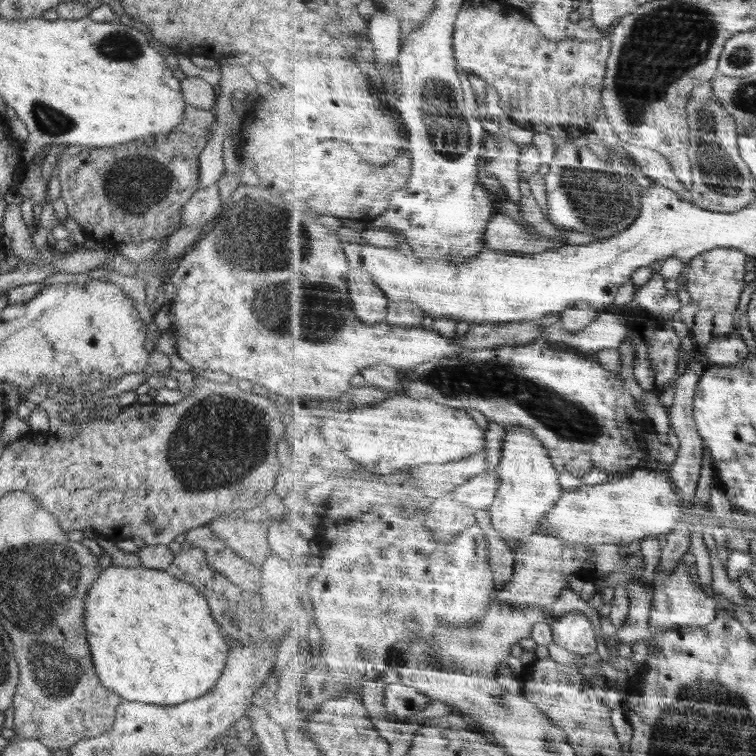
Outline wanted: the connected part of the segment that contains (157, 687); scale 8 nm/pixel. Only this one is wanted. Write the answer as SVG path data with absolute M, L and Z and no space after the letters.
M110 566L103 569L99 578L92 584L88 590L87 600L84 602L84 617L86 628L86 639L90 645L90 653L92 653L92 661L94 661L94 669L100 677L101 684L109 690L114 690L116 695L122 696L124 701L140 702L146 704L169 706L186 702L186 700L194 700L205 696L212 688L216 687L218 678L222 676L222 670L226 666L228 660L228 643L224 639L223 634L220 634L221 627L214 620L214 616L210 610L210 605L206 598L190 584L175 578L165 571L154 570L150 568L122 568L118 566Z

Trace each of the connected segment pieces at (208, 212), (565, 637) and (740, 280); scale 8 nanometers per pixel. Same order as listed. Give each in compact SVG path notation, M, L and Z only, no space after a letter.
M218 183L199 188L185 204L181 215L181 227L205 228L218 214L222 205Z
M568 612L553 624L554 642L568 651L588 656L599 652L599 641L590 618L582 612Z
M722 246L696 256L684 266L684 276L687 280L685 285L692 301L700 310L735 313L742 302L742 294L749 284L746 281L746 274L748 274L746 264L748 264L748 254L738 247Z

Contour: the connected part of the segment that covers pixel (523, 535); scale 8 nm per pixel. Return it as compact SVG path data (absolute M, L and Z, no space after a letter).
M506 427L498 471L502 482L495 503L490 508L494 528L505 541L512 540L519 549L528 538L538 533L542 522L556 508L566 489L560 480L559 469L550 456L550 450L534 432L526 430L526 427Z

